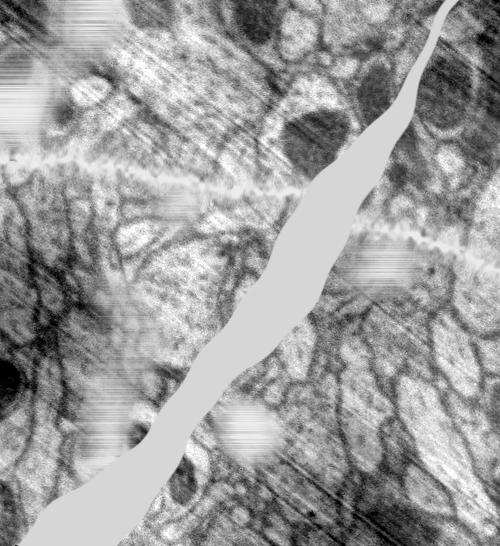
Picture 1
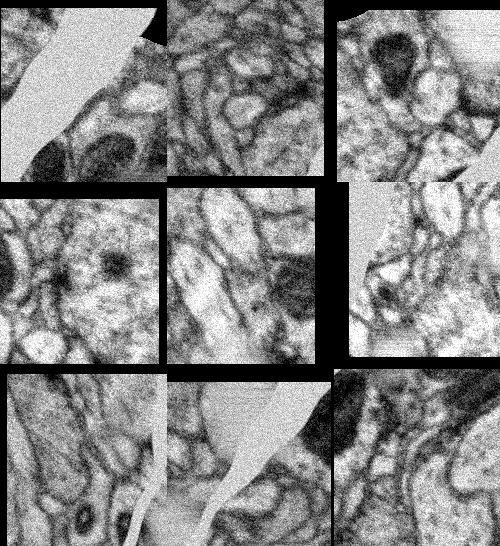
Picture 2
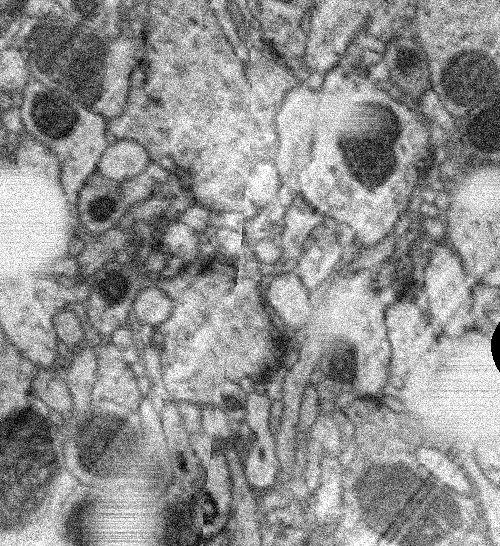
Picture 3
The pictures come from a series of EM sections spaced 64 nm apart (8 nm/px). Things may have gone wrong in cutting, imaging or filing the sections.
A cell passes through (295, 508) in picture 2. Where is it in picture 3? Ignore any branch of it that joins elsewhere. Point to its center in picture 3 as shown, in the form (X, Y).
(322, 255)

